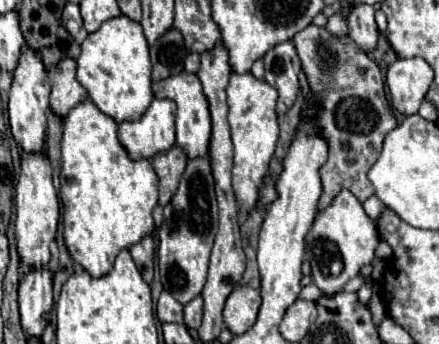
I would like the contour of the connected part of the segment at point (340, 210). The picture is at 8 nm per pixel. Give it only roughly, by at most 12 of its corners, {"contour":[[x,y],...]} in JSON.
{"contour":[[351,191],[305,237],[313,283],[341,293],[373,261],[377,225]]}

